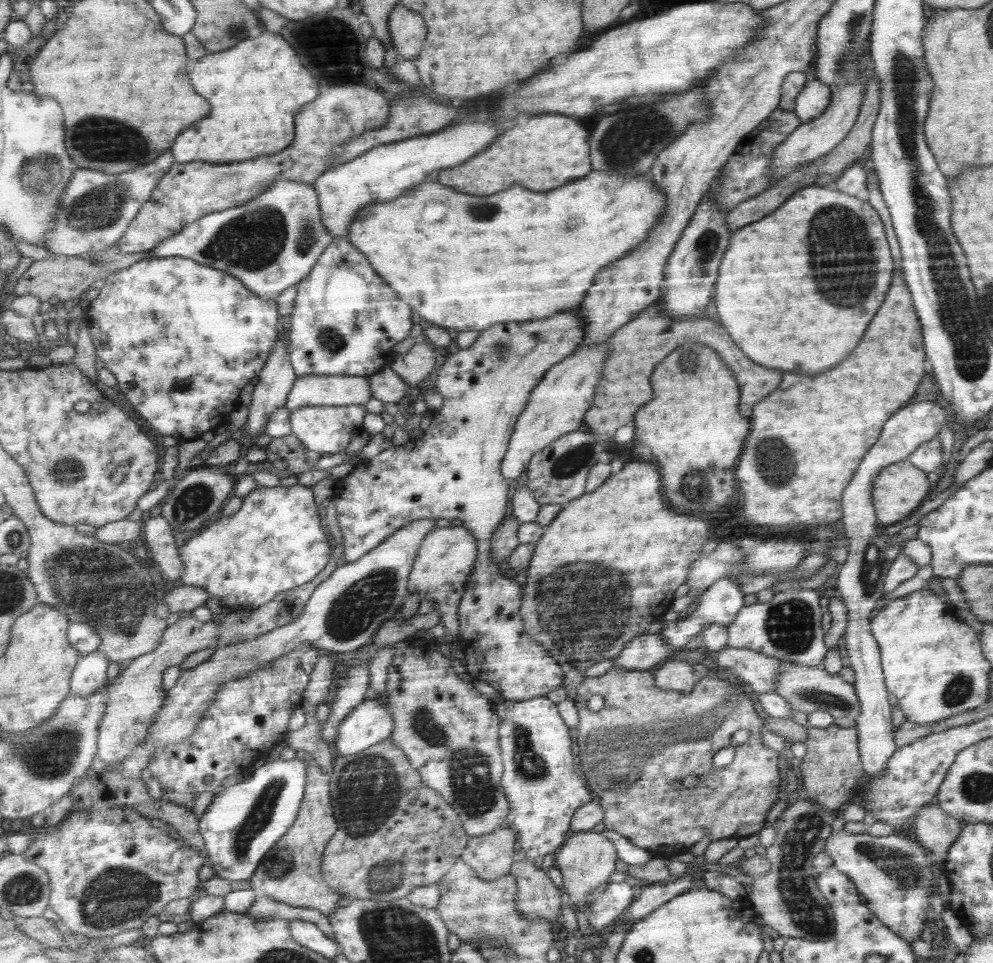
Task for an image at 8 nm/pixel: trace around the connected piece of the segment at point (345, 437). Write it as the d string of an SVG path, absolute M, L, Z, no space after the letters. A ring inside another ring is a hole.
M364 405L307 406L291 411L289 412L291 433L297 436L308 450L321 455L338 453L340 448L344 451L350 444L350 438L362 432L362 418L368 414Z

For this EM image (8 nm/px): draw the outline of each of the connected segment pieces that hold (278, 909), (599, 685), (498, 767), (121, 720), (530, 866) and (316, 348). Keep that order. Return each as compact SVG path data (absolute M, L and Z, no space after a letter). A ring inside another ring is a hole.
M258 897L254 905L245 913L256 918L281 918L287 921L299 918L306 922L310 921L317 924L318 928L324 931L324 934L335 940L328 917L316 909L288 906L288 904L272 900L272 898Z
M613 667L602 676L587 678L578 688L573 700L579 716L579 723L574 728L578 738L578 766L582 766L582 772L578 774L594 792L593 799L603 808L602 822L606 830L620 833L634 846L652 851L658 846L681 844L688 850L704 836L710 836L712 841L722 838L739 840L758 833L770 822L770 810L774 810L786 795L782 792L782 754L762 742L762 731L767 728L763 713L758 713L758 702L746 694L746 686L742 686L742 694L738 694L734 678L726 674L722 676L718 671L712 674L715 669L710 667L709 674L690 694L659 688L653 669L642 672L620 667ZM596 695L602 696L604 706L594 712L588 709L588 701ZM742 729L749 730L748 741L736 747L732 764L718 770L714 758L718 758L726 747L734 746L734 738L738 738L738 730ZM690 774L704 774L702 782L694 788L678 790L674 782L682 782L682 778L690 778Z
M431 629L424 631L426 631L426 635L433 635L433 638L420 638L417 634L414 634L412 637L409 637L409 639L394 644L396 652L394 652L394 658L392 658L390 666L388 666L386 690L382 696L386 701L389 710L392 710L394 726L391 739L405 752L405 755L408 756L412 766L417 768L421 778L425 781L426 786L437 790L438 794L441 794L446 799L446 802L450 803L450 806L453 806L453 809L458 812L458 815L461 817L461 822L464 824L465 830L470 838L490 834L493 833L496 828L502 827L504 820L506 820L506 816L509 816L510 809L509 799L505 797L502 786L498 786L498 778L500 778L503 773L502 758L500 758L500 746L498 746L498 716L496 716L494 706L492 706L478 690L474 690L474 688L468 684L468 681L464 682L464 680L460 680L460 678L452 672L450 666L448 666L448 668L420 668L420 670L412 670L412 672L408 670L408 672L406 672L406 656L412 658L412 656L408 654L408 648L412 648L413 645L418 645L420 646L420 650L422 650L422 654L434 654L434 650L441 650L443 648L441 641L434 637L434 633L431 632Z
M308 581L306 586L297 586L296 589L278 593L268 604L257 607L254 613L250 614L250 618L242 619L237 612L231 612L221 624L216 624L216 622L203 622L192 615L170 626L165 633L162 645L157 650L138 657L127 669L109 681L109 707L101 726L101 740L99 741L99 756L106 767L121 765L149 735L155 716L163 709L168 697L162 678L168 668L180 667L190 658L189 655L212 648L214 645L218 645L219 648L235 645L240 641L256 638L294 622L302 614L304 605L308 602L312 592L314 592L314 584Z
M526 858L518 861L509 874L516 875L517 910L531 920L544 918L548 922L556 922L562 906L560 889L546 873L536 867L533 860Z
M346 237L337 238L321 254L313 271L297 284L289 355L298 377L369 377L392 366L398 346L414 334L414 324L419 320L414 318L413 306L372 270L368 260Z

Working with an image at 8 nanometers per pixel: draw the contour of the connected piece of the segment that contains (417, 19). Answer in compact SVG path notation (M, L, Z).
M398 4L392 9L388 24L399 60L414 60L426 40L426 26L422 16Z

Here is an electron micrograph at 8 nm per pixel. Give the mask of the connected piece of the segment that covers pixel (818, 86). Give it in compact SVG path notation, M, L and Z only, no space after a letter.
M818 79L808 81L796 97L794 112L802 124L820 116L832 100L831 90L827 84Z

